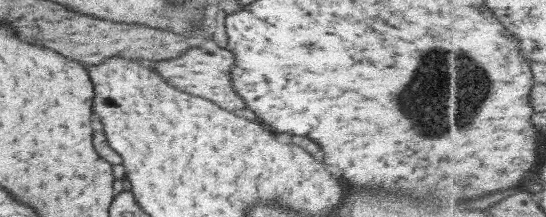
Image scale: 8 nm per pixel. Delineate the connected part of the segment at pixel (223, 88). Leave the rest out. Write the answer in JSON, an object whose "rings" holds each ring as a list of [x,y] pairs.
{"rings":[[[199,46],[185,50],[181,57],[175,57],[169,61],[146,62],[145,64],[150,67],[157,67],[157,73],[169,85],[177,87],[179,91],[185,91],[185,93],[191,93],[197,97],[205,97],[227,111],[237,111],[237,109],[245,109],[245,103],[231,85],[232,79],[229,71],[231,71],[234,63],[235,56],[228,48],[205,49]]]}

